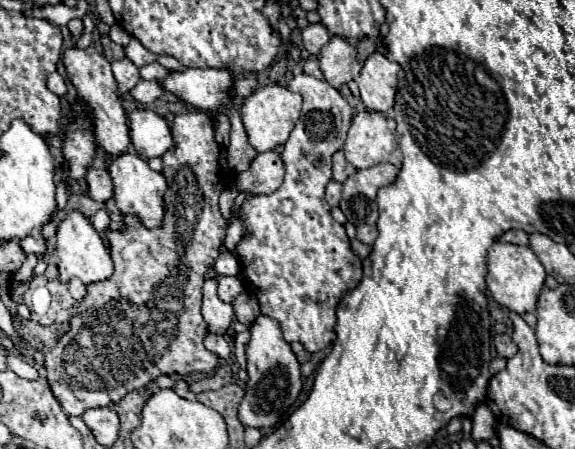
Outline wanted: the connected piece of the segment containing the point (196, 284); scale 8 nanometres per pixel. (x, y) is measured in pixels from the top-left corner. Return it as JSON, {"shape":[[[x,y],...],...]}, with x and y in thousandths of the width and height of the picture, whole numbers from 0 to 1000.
{"shape":[[[310,254],[299,276],[299,307],[303,330],[282,347],[285,392],[296,396],[296,419],[285,432],[285,486],[278,503],[254,508],[233,477],[219,477],[212,512],[184,512],[198,606],[188,624],[153,637],[153,655],[136,682],[139,699],[122,713],[118,744],[80,788],[80,842],[115,927],[143,927],[153,909],[191,904],[191,895],[205,895],[223,873],[254,860],[278,833],[369,833],[379,811],[379,793],[351,766],[362,726],[348,699],[348,677],[355,606],[372,592],[383,570],[379,552],[393,526],[393,490],[379,468],[379,437],[393,410],[403,410],[407,383],[397,374],[393,334],[372,312],[372,272],[362,254]]]}

